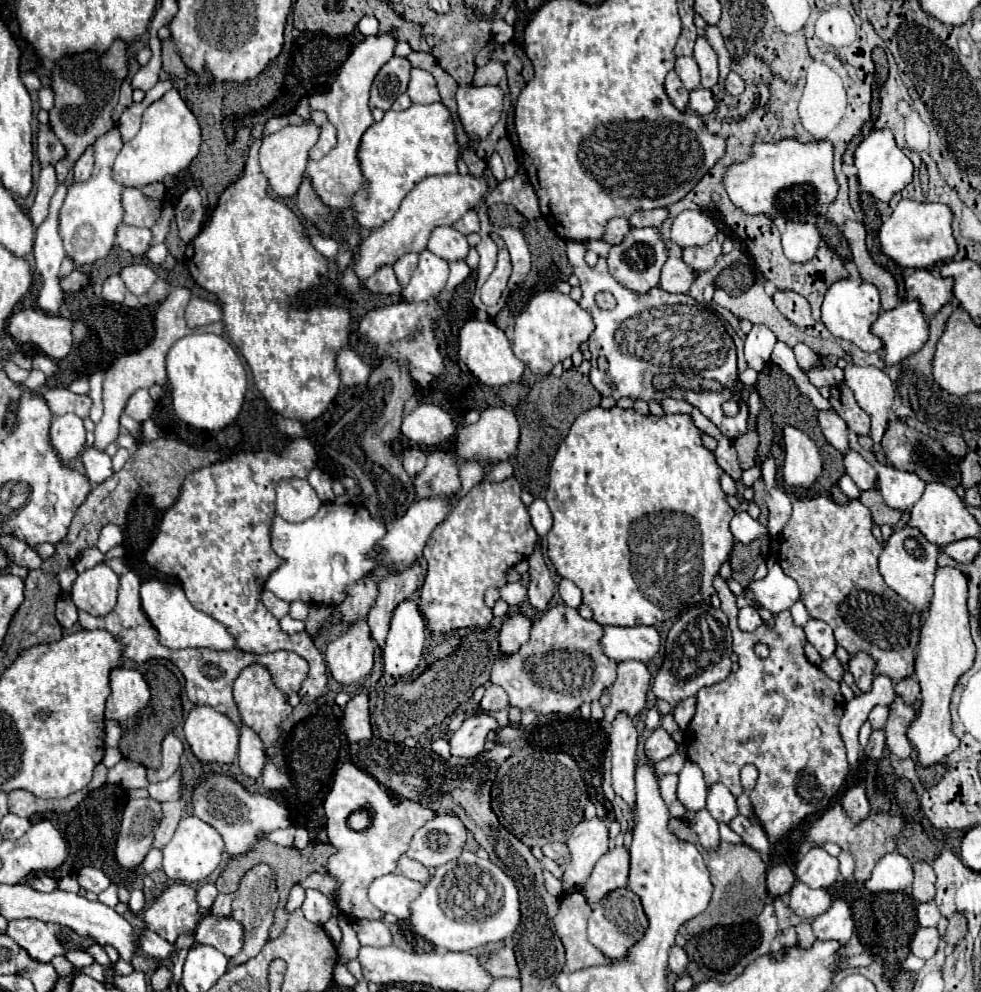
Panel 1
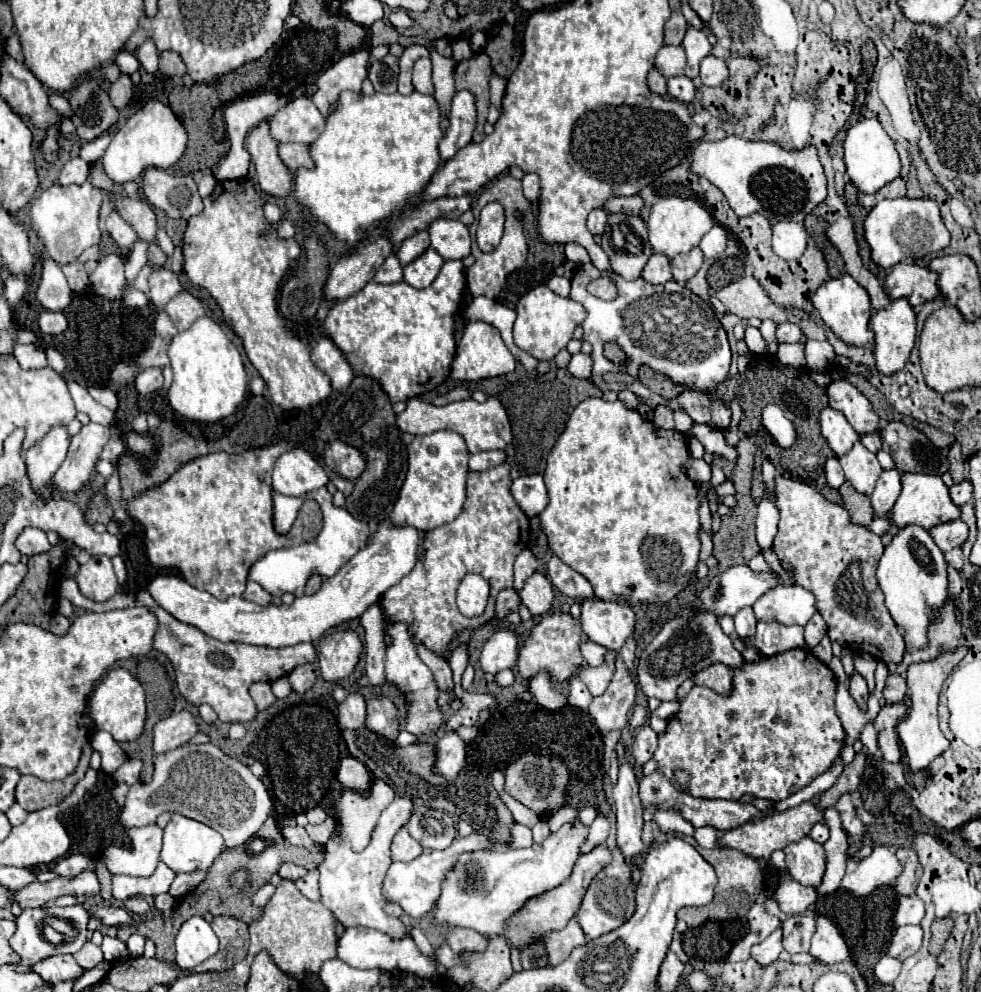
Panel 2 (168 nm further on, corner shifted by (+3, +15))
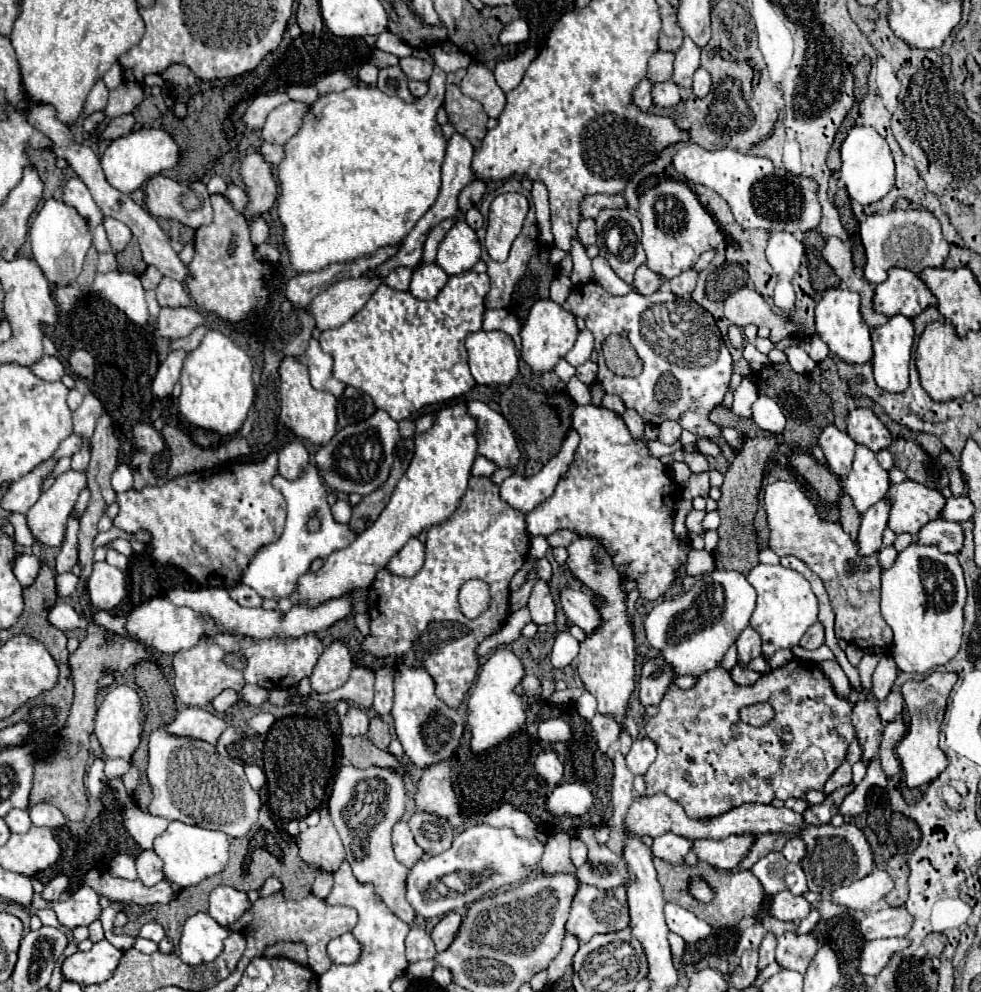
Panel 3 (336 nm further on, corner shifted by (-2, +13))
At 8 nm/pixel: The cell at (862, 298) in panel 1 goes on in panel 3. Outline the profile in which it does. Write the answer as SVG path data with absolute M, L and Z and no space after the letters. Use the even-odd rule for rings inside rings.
M830 288L816 304L816 334L828 344L830 352L850 364L864 364L872 360L870 328L860 314L860 294L848 288Z

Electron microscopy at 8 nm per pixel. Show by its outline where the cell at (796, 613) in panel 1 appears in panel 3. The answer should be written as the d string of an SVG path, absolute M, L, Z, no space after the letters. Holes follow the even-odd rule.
M758 564L746 574L748 582L756 588L758 600L756 610L750 618L750 626L760 634L762 638L762 654L768 658L780 648L792 648L798 644L802 634L818 620L818 600L808 584L806 578L802 578L798 572L784 568L780 564Z

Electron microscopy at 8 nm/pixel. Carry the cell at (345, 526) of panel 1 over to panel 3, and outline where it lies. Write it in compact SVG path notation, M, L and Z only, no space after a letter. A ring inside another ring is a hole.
M308 466L304 476L294 480L294 482L288 482L286 478L282 478L278 474L278 476L274 476L272 484L278 492L282 492L286 506L288 506L284 534L276 542L258 550L256 558L248 564L248 568L242 574L242 584L254 588L262 598L280 600L280 598L288 598L288 596L294 594L294 590L298 588L298 578L308 572L310 564L316 558L324 560L332 552L346 548L356 538L356 532L350 530L348 524L334 520L334 516L330 512L330 504L326 500L328 498L328 486L322 482L316 466ZM316 512L320 512L322 528L320 528L320 532L312 534L312 532L306 530L306 522L308 522L308 516L312 516Z

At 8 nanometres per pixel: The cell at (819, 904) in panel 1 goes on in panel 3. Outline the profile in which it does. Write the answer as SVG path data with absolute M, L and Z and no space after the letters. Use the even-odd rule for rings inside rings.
M782 890L782 894L776 894L772 898L770 914L778 920L804 920L810 910L812 904L804 896L796 896L790 894L790 890Z

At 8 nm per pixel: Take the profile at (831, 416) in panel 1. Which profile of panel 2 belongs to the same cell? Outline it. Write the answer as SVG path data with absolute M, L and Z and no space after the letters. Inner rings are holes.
M825 408L819 416L819 424L821 424L821 434L827 440L829 448L833 450L833 454L837 458L841 458L843 454L847 454L851 450L851 446L859 440L857 432L853 432L851 424L847 422L847 418L833 410L833 408Z

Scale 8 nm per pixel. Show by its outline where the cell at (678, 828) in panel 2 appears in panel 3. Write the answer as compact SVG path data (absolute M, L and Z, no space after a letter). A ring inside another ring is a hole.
M674 832L658 836L654 840L654 844L652 844L654 856L664 858L664 860L668 860L672 864L680 864L682 858L690 852L690 848L692 848L692 840L690 838L682 838L678 834L674 834Z

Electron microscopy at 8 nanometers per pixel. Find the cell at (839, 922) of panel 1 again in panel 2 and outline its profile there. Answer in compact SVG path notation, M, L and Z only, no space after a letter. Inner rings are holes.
M827 916L817 918L817 932L811 938L809 954L823 966L833 966L837 962L847 960L849 956L847 942L831 918Z

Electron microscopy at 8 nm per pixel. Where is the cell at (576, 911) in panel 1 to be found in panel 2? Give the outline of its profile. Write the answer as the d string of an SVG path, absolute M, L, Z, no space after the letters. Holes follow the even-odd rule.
M575 918L569 920L569 924L561 932L553 932L553 936L549 936L549 940L545 944L547 956L549 956L549 966L561 964L575 946L581 946L585 942L587 942L587 938L581 932L581 926L577 924L577 920Z

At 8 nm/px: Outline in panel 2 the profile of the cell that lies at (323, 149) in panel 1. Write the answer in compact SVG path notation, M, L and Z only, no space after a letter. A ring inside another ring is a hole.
M295 98L267 118L269 132L277 142L311 144L325 128L323 114L309 98Z

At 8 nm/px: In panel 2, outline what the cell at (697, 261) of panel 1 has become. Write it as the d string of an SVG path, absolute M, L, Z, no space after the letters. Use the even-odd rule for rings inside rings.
M693 248L693 252L687 252L685 256L677 256L677 260L671 262L673 280L685 284L689 278L697 274L701 264L703 264L703 252L699 248Z

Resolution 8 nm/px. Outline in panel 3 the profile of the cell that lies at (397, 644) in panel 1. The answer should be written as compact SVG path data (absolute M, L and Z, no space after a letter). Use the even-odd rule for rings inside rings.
M398 664L394 670L394 728L396 736L404 746L404 754L410 764L426 768L432 766L444 758L450 758L452 752L458 748L462 732L464 732L464 720L458 710L448 708L436 694L434 694L434 678L422 666L410 666L410 664Z

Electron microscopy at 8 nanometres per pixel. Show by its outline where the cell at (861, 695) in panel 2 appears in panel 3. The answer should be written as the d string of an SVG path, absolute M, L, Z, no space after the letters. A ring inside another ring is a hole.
M858 702L854 704L854 714L852 714L852 724L856 728L856 736L862 742L864 748L864 760L872 760L878 756L878 746L880 746L880 736L882 736L882 722L878 720L878 712L874 704L864 704Z

